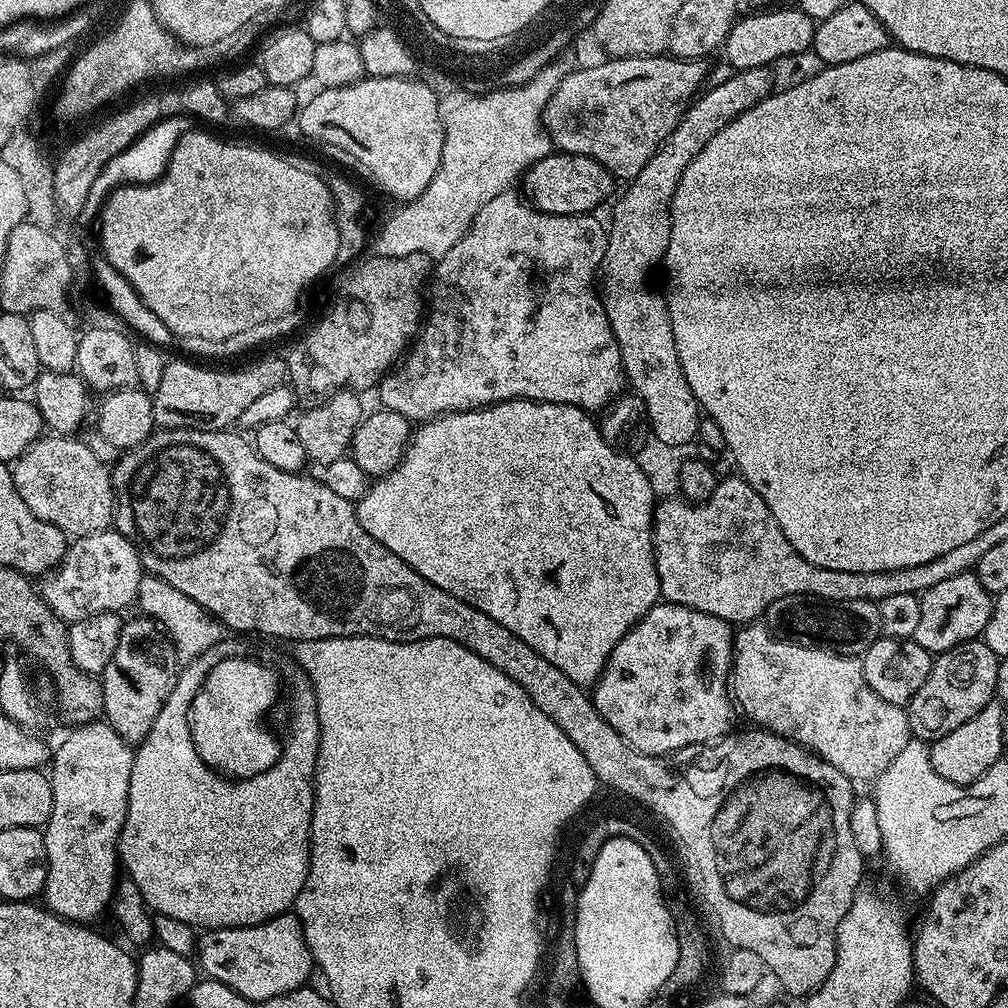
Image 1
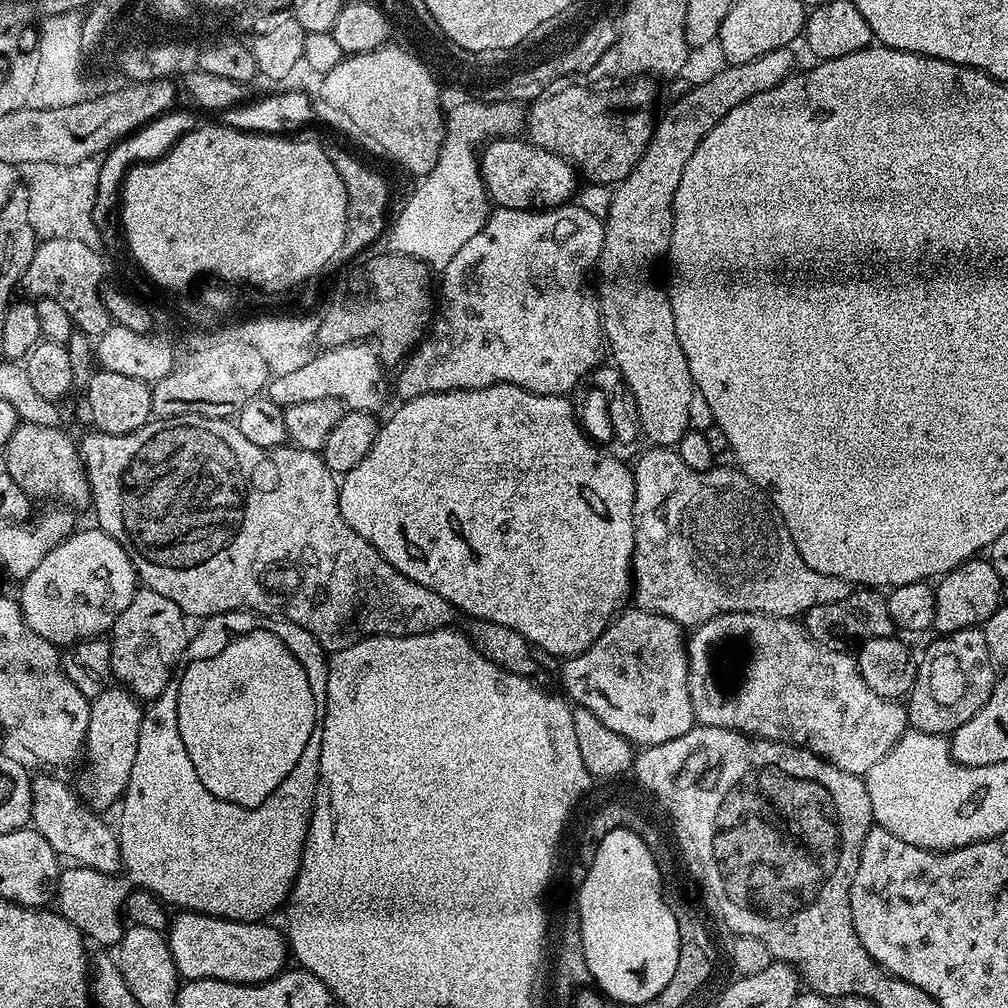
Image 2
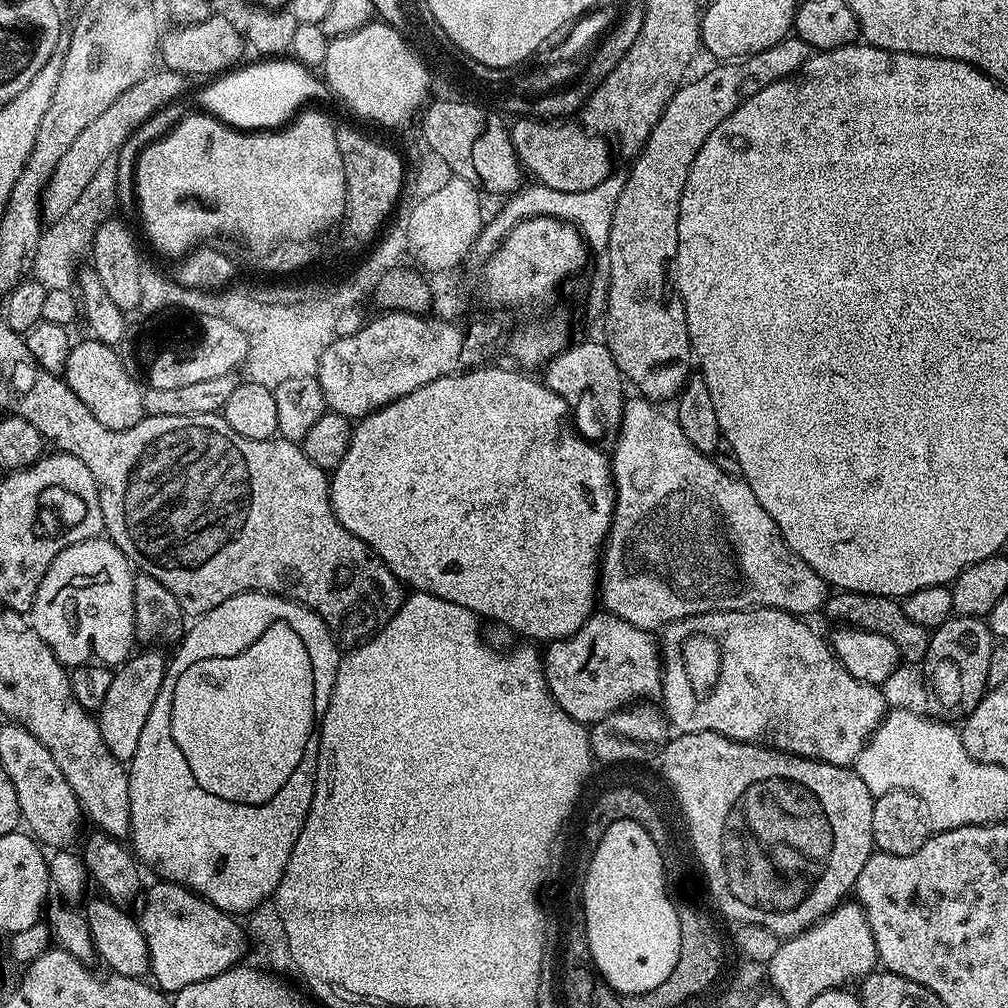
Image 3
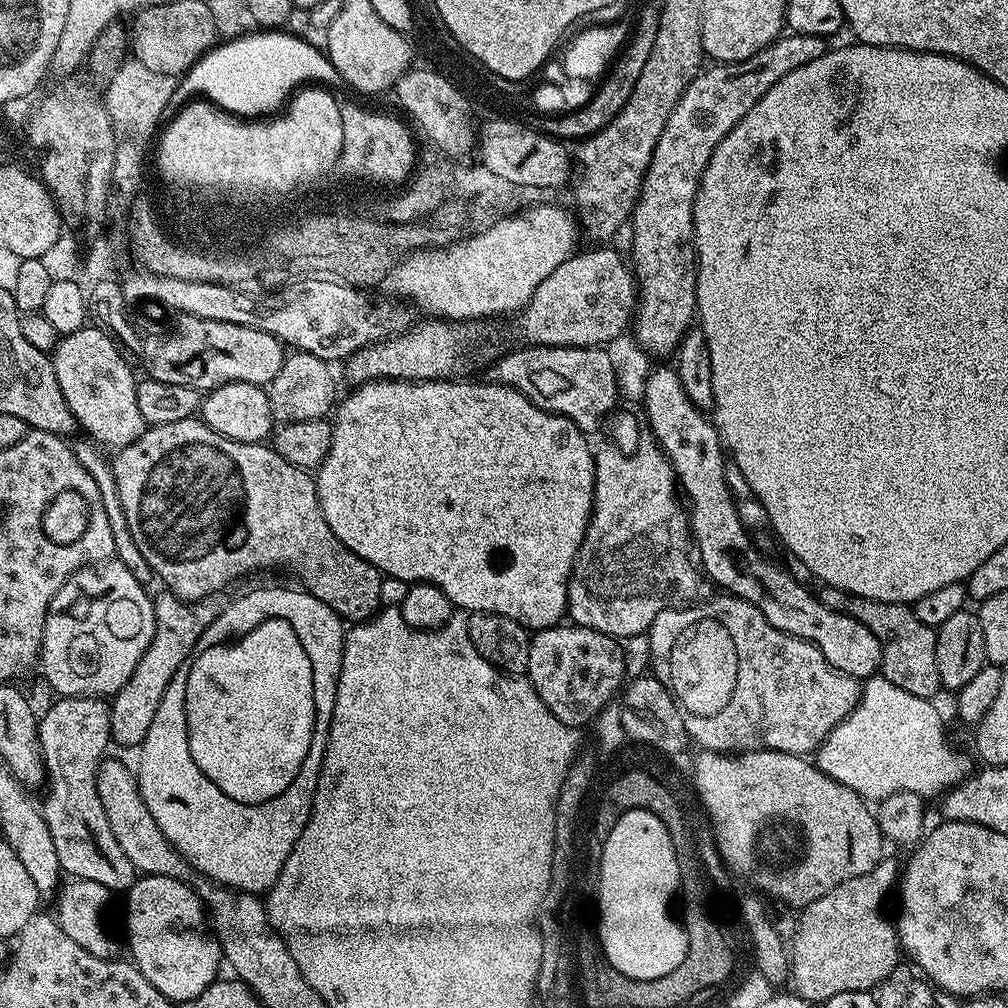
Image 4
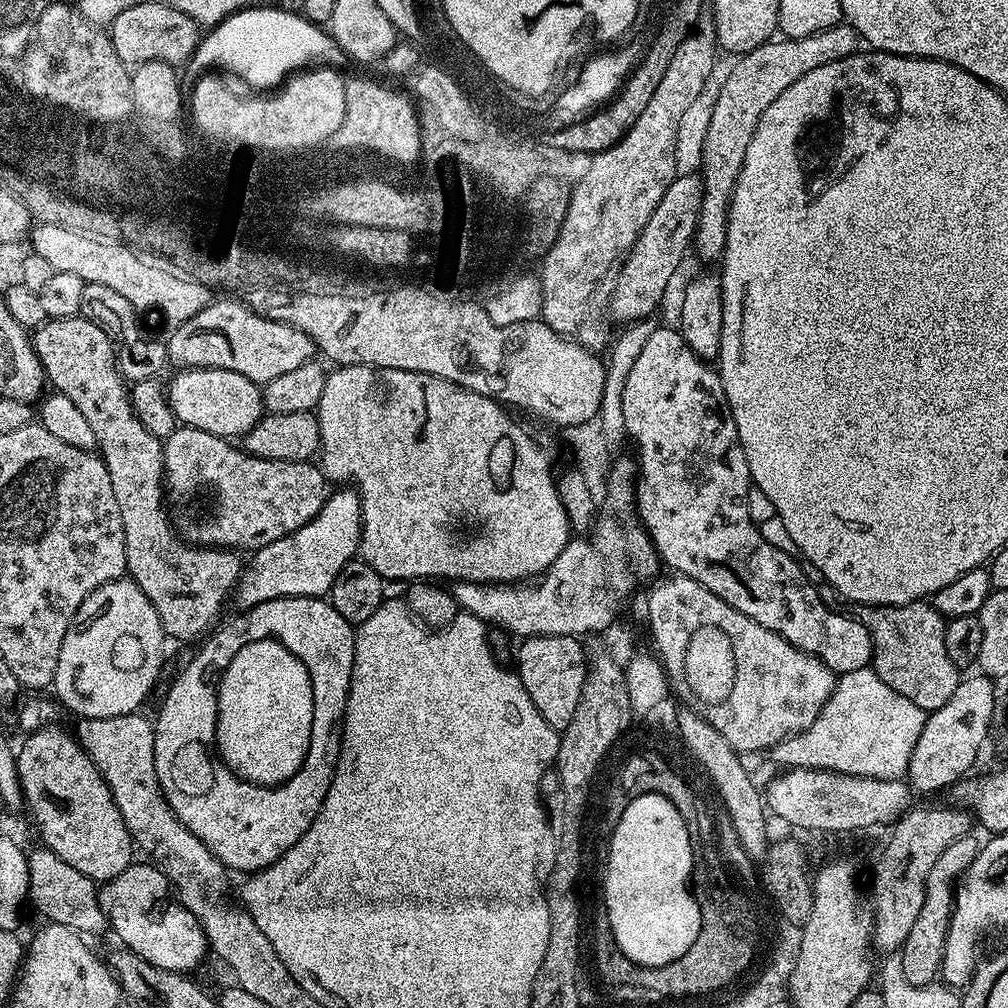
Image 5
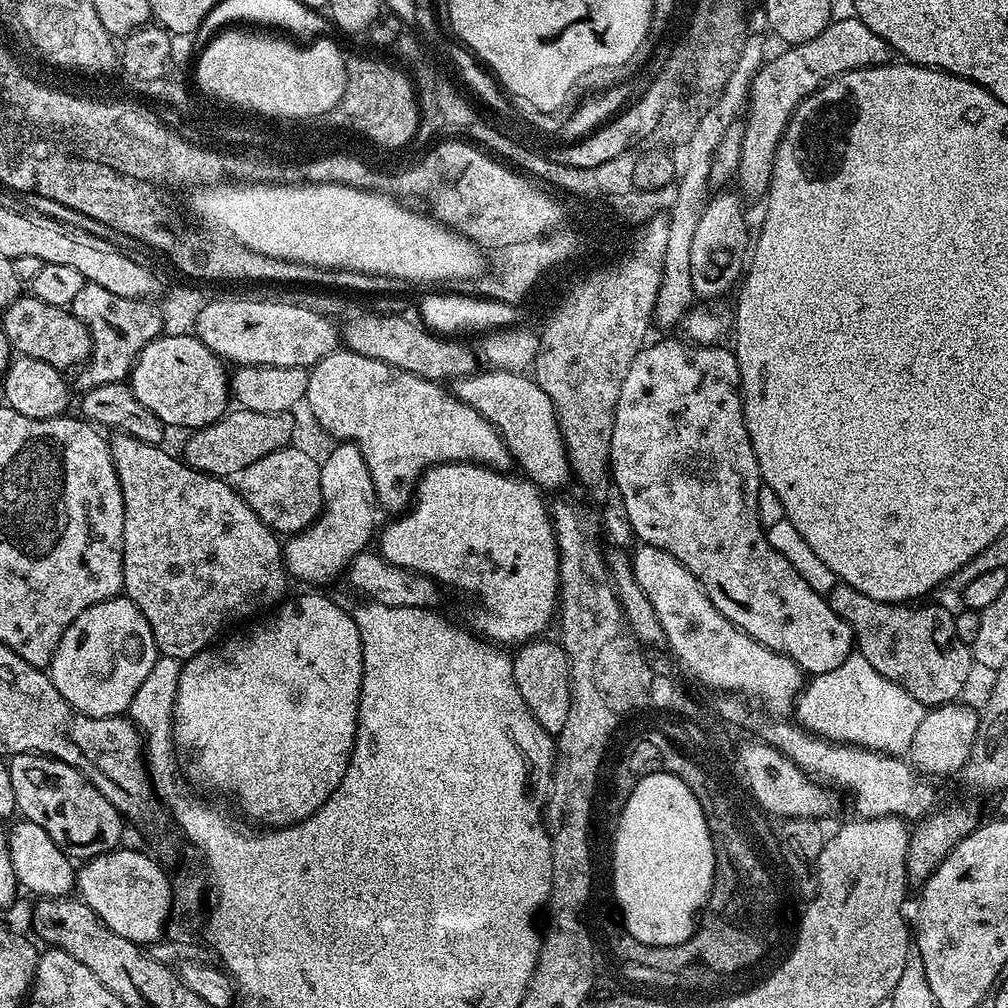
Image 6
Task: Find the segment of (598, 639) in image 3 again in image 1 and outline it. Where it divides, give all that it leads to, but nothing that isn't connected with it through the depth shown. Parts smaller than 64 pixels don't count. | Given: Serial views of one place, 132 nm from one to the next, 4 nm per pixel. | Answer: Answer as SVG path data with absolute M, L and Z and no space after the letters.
M658 602L626 635L623 636L623 638L620 639L618 646L614 646L614 650L610 654L610 658L606 662L606 666L602 670L599 680L596 681L594 687L591 689L590 695L592 698L592 705L598 710L598 714L602 714L602 718L606 718L606 722L610 722L610 726L614 726L614 730L620 732L620 736L629 746L631 746L631 748L638 749L642 754L664 756L668 752L682 750L686 746L711 744L729 735L734 728L734 725L732 725L734 704L728 693L730 688L733 651L734 628L727 620L714 618L710 614L702 614L698 610L687 608L686 606Z

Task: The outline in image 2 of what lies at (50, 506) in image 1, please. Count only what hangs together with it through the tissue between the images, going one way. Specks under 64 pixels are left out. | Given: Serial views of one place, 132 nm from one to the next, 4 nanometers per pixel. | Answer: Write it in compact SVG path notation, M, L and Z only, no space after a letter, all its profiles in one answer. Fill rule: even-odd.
M21 423L10 434L10 442L2 446L2 455L10 470L10 478L29 498L40 502L55 502L69 509L87 509L92 503L92 487L84 469L84 459L75 439L64 433L63 427L43 428L42 426ZM37 496L37 497L36 497Z

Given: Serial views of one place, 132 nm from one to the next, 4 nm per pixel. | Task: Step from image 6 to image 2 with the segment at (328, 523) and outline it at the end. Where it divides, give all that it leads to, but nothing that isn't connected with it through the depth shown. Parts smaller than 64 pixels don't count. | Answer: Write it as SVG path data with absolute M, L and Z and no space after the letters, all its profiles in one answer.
M109 686L102 690L102 694L91 697L90 722L84 739L86 759L78 787L80 799L89 808L104 810L102 808L108 808L112 803L115 805L123 797L124 787L130 782L130 770L134 770L134 754L138 754L138 730L143 717L136 697L123 686Z

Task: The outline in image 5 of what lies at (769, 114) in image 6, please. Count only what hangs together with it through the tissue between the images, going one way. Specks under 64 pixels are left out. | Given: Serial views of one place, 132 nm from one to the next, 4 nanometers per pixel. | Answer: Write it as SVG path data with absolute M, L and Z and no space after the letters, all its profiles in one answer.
M841 22L806 38L773 38L737 59L740 61L725 78L724 89L712 104L712 121L704 136L704 197L700 203L700 220L696 223L694 237L694 252L702 259L719 261L724 255L728 206L732 203L732 191L746 158L746 146L750 146L750 138L754 138L758 118L762 118L770 102L774 102L786 86L798 82L802 74L810 74L814 66L826 66L826 62L851 56L861 44L856 31L848 23Z

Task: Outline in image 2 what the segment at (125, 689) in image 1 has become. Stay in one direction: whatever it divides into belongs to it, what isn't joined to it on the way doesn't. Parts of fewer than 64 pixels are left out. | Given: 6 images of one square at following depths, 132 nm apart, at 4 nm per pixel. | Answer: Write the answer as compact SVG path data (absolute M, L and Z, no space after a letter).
M145 587L137 590L130 606L126 606L126 610L122 610L114 622L110 633L112 674L137 701L151 702L158 699L174 678L172 667L183 661L188 648L190 631L187 623L189 621L177 604Z

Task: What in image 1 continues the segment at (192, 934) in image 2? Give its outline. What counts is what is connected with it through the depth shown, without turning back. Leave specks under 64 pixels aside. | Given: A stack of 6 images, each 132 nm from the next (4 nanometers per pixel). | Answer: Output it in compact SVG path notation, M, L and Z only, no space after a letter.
M294 914L275 916L273 920L245 928L214 928L205 931L198 940L199 956L199 971L207 979L217 980L230 986L230 990L242 994L248 1000L269 1000L290 994L294 990L305 987L309 983L308 975L314 972L314 961L300 919Z

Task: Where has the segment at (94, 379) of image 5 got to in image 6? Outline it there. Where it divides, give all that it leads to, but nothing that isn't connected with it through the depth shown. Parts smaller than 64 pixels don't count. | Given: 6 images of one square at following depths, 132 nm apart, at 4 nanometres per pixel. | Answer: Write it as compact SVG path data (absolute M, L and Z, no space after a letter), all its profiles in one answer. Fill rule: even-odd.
M21 294L10 307L3 309L2 316L2 327L6 330L8 346L13 353L67 370L83 365L92 352L92 339L87 326L67 308L50 306L50 302L42 302L42 298ZM123 434L113 437L110 440L112 461L124 503L122 592L142 610L142 618L150 622L160 656L186 661L205 651L223 628L263 608L271 609L285 599L290 577L284 567L281 537L250 510L227 479L199 472L184 463L179 455L171 456L155 444L143 444L138 438Z

